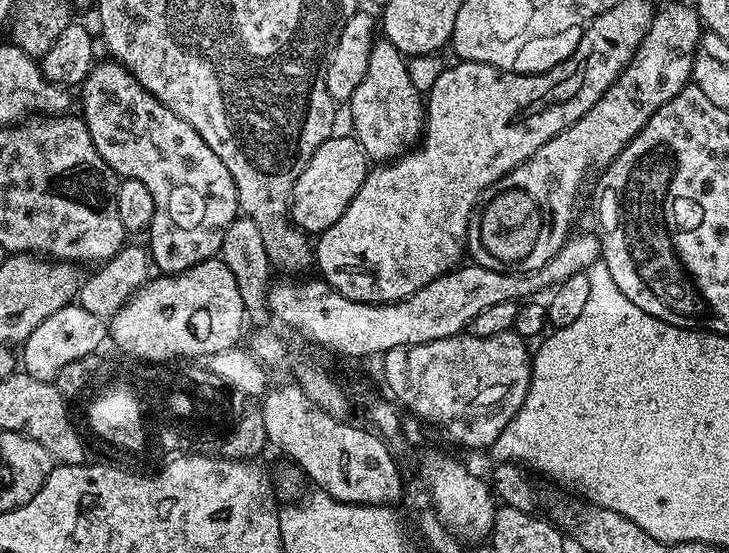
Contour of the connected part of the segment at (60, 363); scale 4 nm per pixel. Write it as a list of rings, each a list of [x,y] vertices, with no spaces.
[[[77,302],[68,304],[62,310],[54,310],[54,314],[50,314],[50,318],[46,318],[46,322],[42,322],[38,326],[34,326],[34,330],[22,342],[24,348],[24,360],[22,356],[22,368],[29,376],[38,378],[39,380],[55,381],[56,375],[60,373],[64,366],[70,366],[70,362],[78,362],[82,358],[92,353],[99,353],[105,346],[110,336],[110,328],[106,320],[97,314],[90,314],[84,310],[82,305]]]

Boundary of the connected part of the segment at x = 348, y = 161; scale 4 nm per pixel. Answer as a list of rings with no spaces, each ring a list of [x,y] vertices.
[[[333,134],[326,142],[322,142],[322,146],[314,150],[310,162],[306,162],[306,170],[298,174],[298,182],[294,182],[290,215],[293,224],[305,234],[319,234],[334,226],[368,177],[368,155],[362,150],[355,135],[347,135]]]

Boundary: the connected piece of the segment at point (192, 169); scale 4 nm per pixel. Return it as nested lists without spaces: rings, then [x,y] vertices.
[[[108,58],[105,64],[100,63],[93,63],[82,85],[82,119],[106,166],[110,166],[117,177],[146,182],[146,187],[150,189],[150,195],[154,198],[154,218],[146,233],[146,249],[155,271],[173,276],[182,270],[190,270],[190,266],[198,262],[213,259],[220,251],[225,230],[238,215],[236,187],[234,178],[230,178],[230,170],[222,166],[218,154],[206,146],[190,122],[178,118],[174,110],[151,96],[123,64],[112,58]]]

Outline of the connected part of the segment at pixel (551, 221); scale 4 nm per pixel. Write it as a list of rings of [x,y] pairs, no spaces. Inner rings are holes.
[[[691,3],[664,4],[661,8],[657,7],[652,13],[652,21],[642,42],[632,55],[632,61],[620,73],[618,79],[604,91],[604,97],[594,106],[590,106],[590,110],[586,110],[586,114],[582,114],[578,122],[568,124],[566,130],[550,138],[550,142],[538,146],[538,150],[534,150],[530,158],[514,166],[514,170],[498,178],[498,182],[494,182],[480,195],[480,200],[468,219],[466,252],[471,263],[486,270],[499,272],[533,272],[546,266],[546,262],[550,262],[550,258],[558,254],[558,250],[570,235],[568,227],[572,224],[572,211],[576,208],[580,187],[583,186],[592,164],[611,164],[614,158],[618,158],[618,154],[622,154],[626,145],[642,131],[646,122],[650,122],[653,114],[662,106],[666,106],[666,102],[670,102],[674,94],[678,94],[688,85],[692,79],[692,67],[701,35],[700,13]]]

